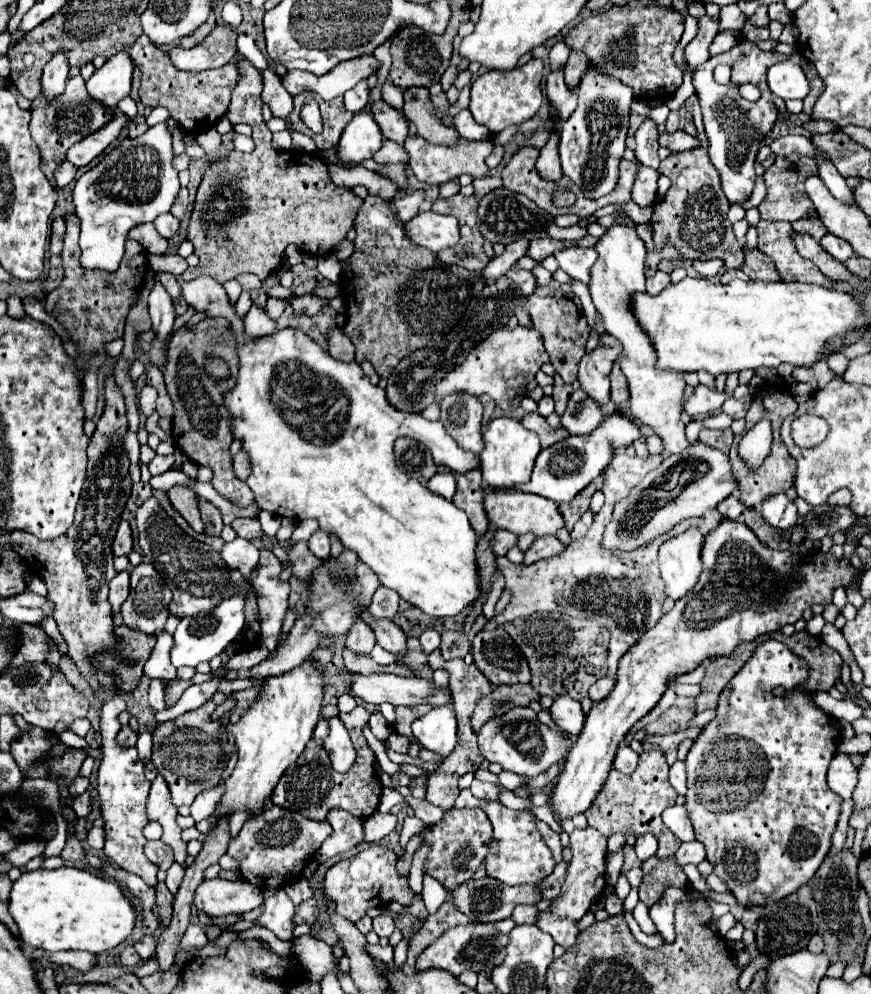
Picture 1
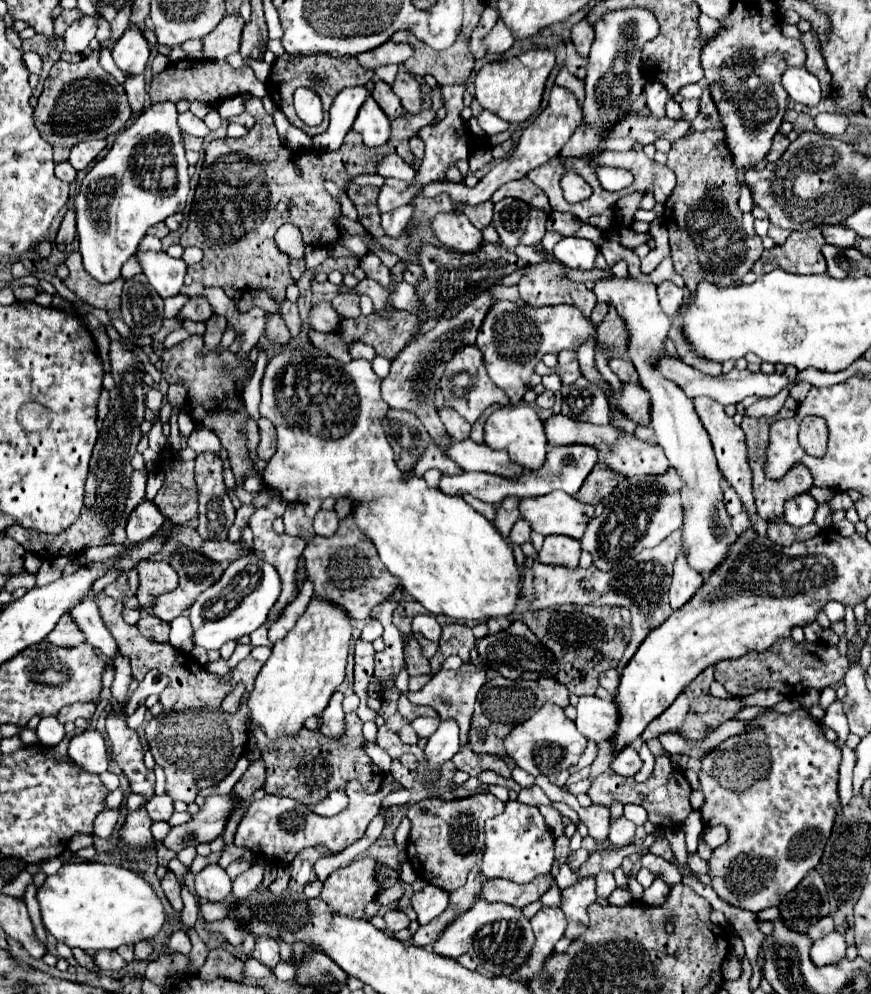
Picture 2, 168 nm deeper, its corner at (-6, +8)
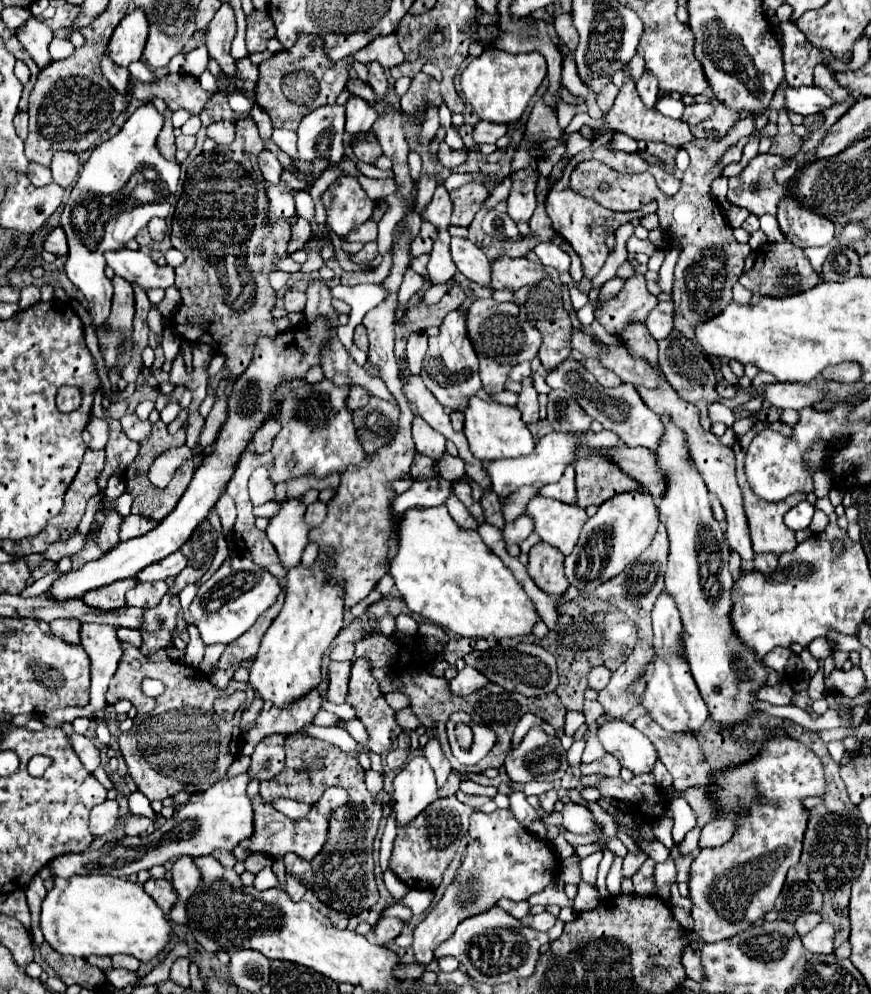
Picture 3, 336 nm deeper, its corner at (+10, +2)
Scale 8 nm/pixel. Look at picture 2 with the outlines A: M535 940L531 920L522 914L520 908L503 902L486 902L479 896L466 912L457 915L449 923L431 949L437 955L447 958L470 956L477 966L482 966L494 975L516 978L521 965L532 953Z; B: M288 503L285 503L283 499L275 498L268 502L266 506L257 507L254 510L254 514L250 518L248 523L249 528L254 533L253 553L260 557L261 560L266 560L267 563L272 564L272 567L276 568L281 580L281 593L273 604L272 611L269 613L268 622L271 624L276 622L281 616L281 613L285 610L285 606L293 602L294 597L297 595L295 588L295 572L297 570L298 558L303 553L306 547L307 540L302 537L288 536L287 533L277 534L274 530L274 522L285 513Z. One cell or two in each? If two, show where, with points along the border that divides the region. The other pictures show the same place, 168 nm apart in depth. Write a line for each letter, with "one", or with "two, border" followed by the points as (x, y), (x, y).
A: one
B: one

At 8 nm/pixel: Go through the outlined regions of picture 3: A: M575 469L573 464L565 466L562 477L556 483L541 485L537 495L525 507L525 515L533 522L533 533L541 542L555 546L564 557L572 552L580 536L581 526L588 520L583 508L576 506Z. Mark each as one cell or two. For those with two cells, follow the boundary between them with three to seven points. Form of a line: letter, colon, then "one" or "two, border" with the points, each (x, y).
A: two, border (537, 495), (558, 499), (564, 503), (575, 503)

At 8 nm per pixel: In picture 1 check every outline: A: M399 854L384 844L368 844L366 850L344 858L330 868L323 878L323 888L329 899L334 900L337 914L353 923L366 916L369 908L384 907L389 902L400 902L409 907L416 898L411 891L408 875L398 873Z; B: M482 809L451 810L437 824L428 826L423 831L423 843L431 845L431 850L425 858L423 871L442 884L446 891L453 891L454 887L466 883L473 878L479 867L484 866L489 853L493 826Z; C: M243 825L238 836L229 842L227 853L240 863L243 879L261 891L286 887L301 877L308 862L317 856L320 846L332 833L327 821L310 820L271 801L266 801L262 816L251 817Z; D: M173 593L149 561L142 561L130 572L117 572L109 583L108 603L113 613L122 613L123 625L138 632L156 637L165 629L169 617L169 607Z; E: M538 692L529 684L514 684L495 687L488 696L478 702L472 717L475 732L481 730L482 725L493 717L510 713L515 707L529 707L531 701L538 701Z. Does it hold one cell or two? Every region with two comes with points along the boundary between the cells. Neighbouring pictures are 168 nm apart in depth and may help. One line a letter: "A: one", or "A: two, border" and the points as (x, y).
A: one
B: one
C: one
D: two, border (129, 572), (130, 585), (128, 595), (121, 604), (120, 611)
E: one

